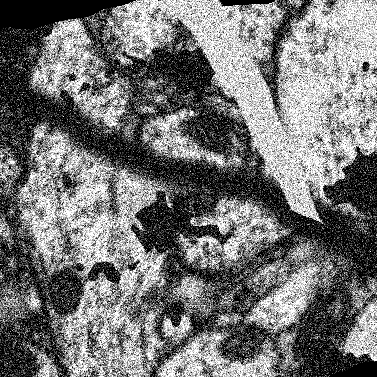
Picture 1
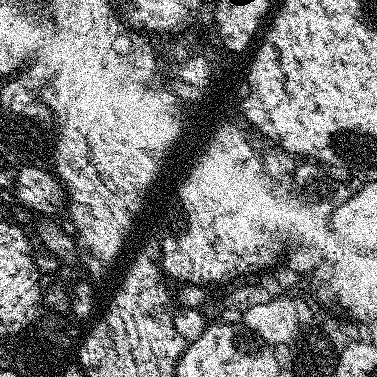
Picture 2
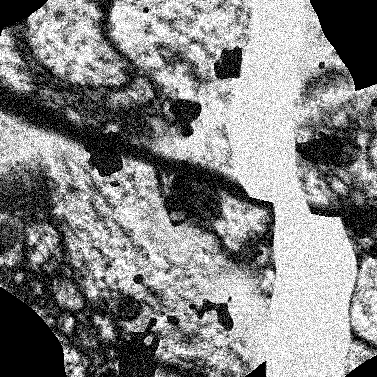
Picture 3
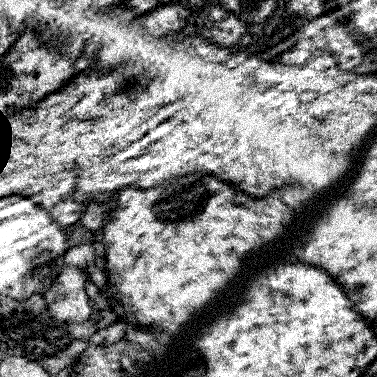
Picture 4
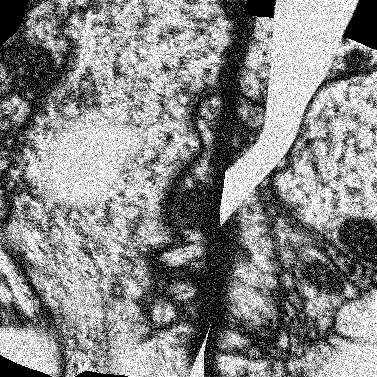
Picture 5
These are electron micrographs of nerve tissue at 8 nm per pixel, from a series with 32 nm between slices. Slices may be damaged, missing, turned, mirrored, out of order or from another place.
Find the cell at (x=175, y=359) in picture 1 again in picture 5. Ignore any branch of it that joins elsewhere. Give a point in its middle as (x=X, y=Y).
(x=181, y=373)

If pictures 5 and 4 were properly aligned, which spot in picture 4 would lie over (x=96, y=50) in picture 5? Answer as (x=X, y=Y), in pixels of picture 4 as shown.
(x=298, y=87)

